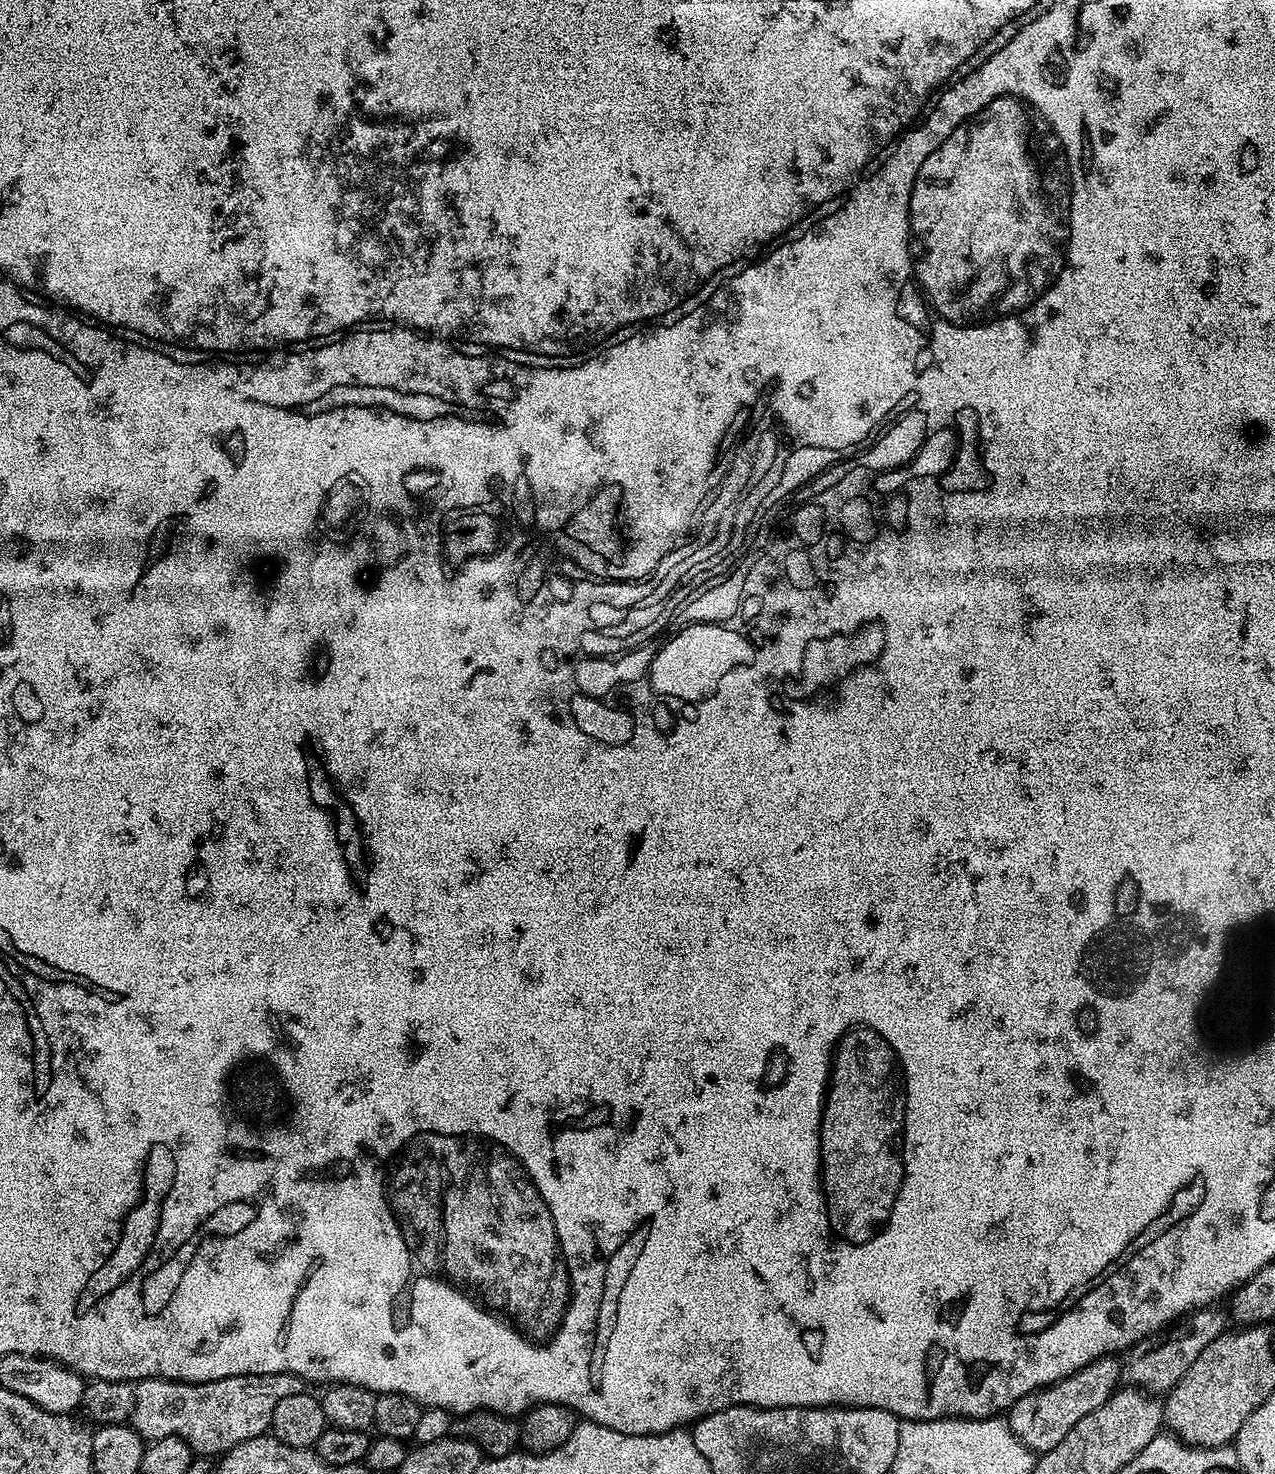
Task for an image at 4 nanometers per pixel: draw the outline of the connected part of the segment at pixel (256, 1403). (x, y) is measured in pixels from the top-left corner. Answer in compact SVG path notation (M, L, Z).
M290 1374L231 1376L205 1384L159 1380L155 1376L135 1381L130 1424L145 1442L177 1436L188 1443L193 1453L216 1458L250 1438L265 1435L272 1426L274 1406L305 1388L305 1381Z

